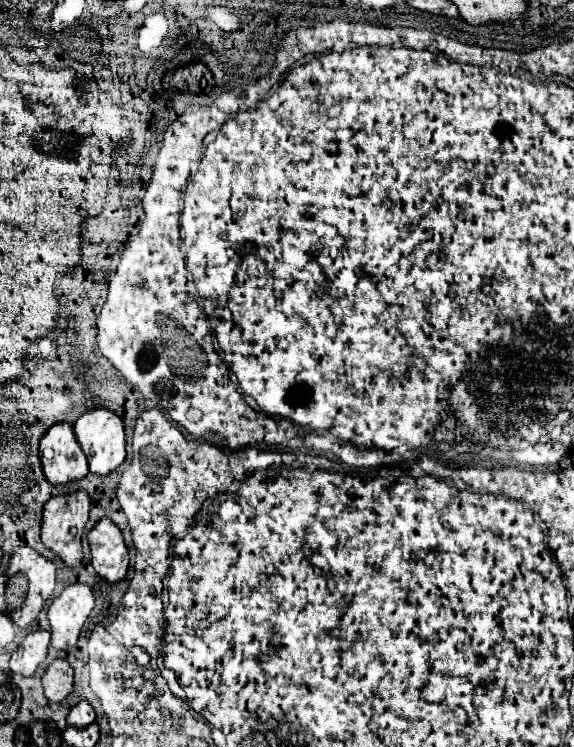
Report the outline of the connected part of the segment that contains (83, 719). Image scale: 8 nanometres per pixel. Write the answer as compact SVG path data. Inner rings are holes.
M79 702L67 716L67 726L75 728L87 728L93 722L95 722L95 710L91 708L89 702Z

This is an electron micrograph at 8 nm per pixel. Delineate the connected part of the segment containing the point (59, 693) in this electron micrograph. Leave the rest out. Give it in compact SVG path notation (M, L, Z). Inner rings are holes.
M57 658L43 674L45 696L51 702L63 702L73 690L73 668L67 660Z

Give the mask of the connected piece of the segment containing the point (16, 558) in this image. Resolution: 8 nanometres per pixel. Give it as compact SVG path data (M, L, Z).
M21 546L21 548L17 548L17 550L13 552L13 556L11 556L11 560L9 560L7 576L13 576L13 574L17 574L17 572L21 572L21 574L27 576L27 580L29 580L29 592L27 592L27 598L25 598L23 606L21 606L19 610L11 612L9 618L11 618L11 622L13 622L19 630L27 630L27 628L37 620L37 616L39 616L39 612L41 612L45 600L53 594L53 588L55 588L55 564L49 562L47 558L43 558L41 554L37 554L35 550L31 550L31 548L27 548L27 546Z

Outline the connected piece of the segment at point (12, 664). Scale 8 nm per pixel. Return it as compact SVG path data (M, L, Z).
M33 632L29 634L17 652L13 652L9 660L9 670L19 676L33 676L33 672L39 668L39 664L47 658L49 650L49 632Z

